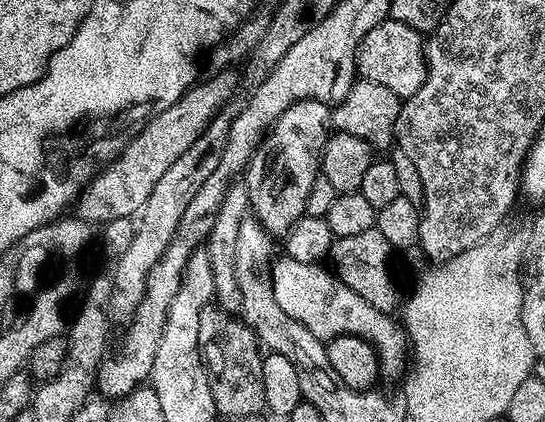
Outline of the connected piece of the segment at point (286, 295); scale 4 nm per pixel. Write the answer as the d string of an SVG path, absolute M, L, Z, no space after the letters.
M274 258L273 289L275 301L279 301L283 313L299 321L299 325L311 329L311 333L322 341L328 341L334 335L357 335L367 340L377 353L380 374L400 376L407 367L407 340L398 320L363 301L359 293L347 289L347 285L343 285L328 266L323 266L320 262Z

